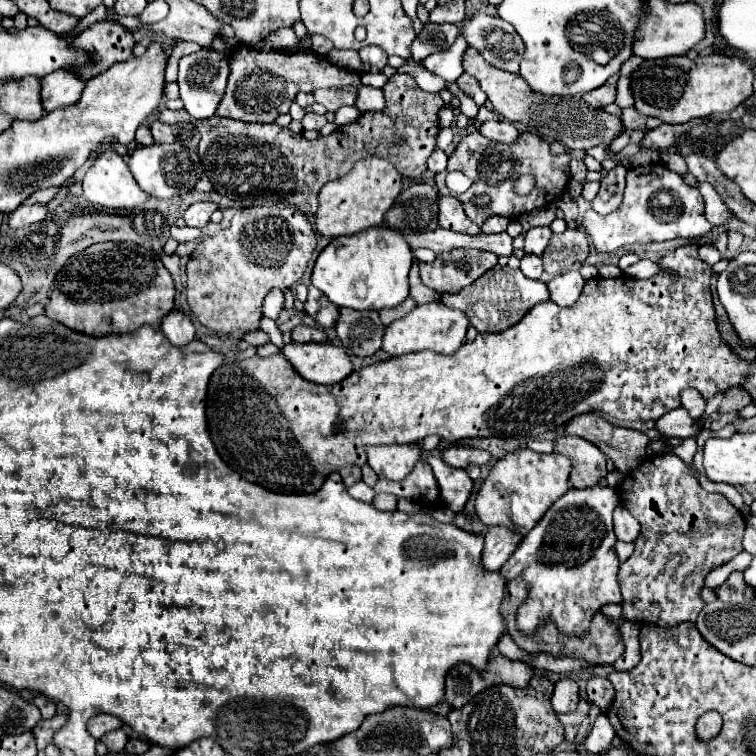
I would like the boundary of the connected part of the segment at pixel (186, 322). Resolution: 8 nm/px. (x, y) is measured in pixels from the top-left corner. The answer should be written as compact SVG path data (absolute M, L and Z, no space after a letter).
M175 308L161 322L161 330L169 338L169 342L175 346L185 346L195 338L195 326L193 326L191 318Z

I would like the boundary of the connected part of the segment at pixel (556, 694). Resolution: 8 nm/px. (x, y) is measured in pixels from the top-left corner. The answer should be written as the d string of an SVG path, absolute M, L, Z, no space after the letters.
M563 678L555 684L555 690L553 690L553 696L551 696L551 704L553 704L553 710L557 714L563 714L563 712L573 712L577 708L577 702L579 702L579 686L577 682L569 680L569 678Z

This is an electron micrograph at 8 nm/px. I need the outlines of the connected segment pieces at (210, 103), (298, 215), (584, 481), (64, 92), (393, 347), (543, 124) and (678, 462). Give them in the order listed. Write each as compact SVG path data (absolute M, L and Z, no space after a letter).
M201 48L195 54L183 56L179 60L179 92L181 92L181 100L185 104L185 110L193 116L193 118L211 118L215 116L215 110L221 102L221 96L225 92L227 86L227 78L229 78L229 50L209 50L209 48Z
M249 206L237 212L229 228L219 230L215 236L203 238L201 244L193 250L187 262L187 302L193 316L209 330L217 334L227 334L235 340L241 340L243 334L257 330L259 320L263 318L261 306L269 290L291 288L301 280L311 254L315 250L315 232L307 222L305 214L295 206Z
M559 436L553 440L555 452L567 456L573 462L571 470L571 486L573 488L589 488L595 486L601 478L607 476L605 470L605 454L581 440L577 436Z
M57 70L41 78L41 104L45 112L75 104L81 98L83 86L85 82L69 70Z
M435 300L435 302L423 304L423 306L415 306L407 316L403 316L403 318L395 320L391 326L387 326L385 336L383 336L383 350L389 356L403 356L403 354L421 352L421 350L453 354L465 344L467 328L469 328L469 318L465 314Z
M467 48L463 56L463 68L473 78L477 78L481 90L487 94L493 108L509 122L513 122L519 130L529 130L539 136L547 136L551 140L563 142L571 150L589 150L601 142L611 142L623 132L623 124L619 118L607 114L601 108L593 108L583 102L579 96L563 98L563 96L545 96L541 92L533 92L529 84L521 78L521 74L509 74L505 70L493 68L475 48Z
M671 452L651 454L649 458L645 458L639 468L635 468L625 476L625 480L619 486L619 494L625 508L641 524L641 534L633 542L635 544L633 554L619 566L623 620L657 624L661 628L673 628L681 622L695 622L705 604L701 598L701 590L705 588L705 576L713 568L729 562L743 550L741 546L745 532L743 516L723 494L705 492L697 482L695 474L691 474L689 466Z

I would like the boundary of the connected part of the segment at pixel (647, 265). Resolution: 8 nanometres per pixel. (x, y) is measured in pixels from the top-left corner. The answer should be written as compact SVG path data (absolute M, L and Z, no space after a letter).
M639 260L637 264L633 264L625 270L625 274L631 278L649 278L649 276L655 276L657 272L661 272L661 266L651 260Z

